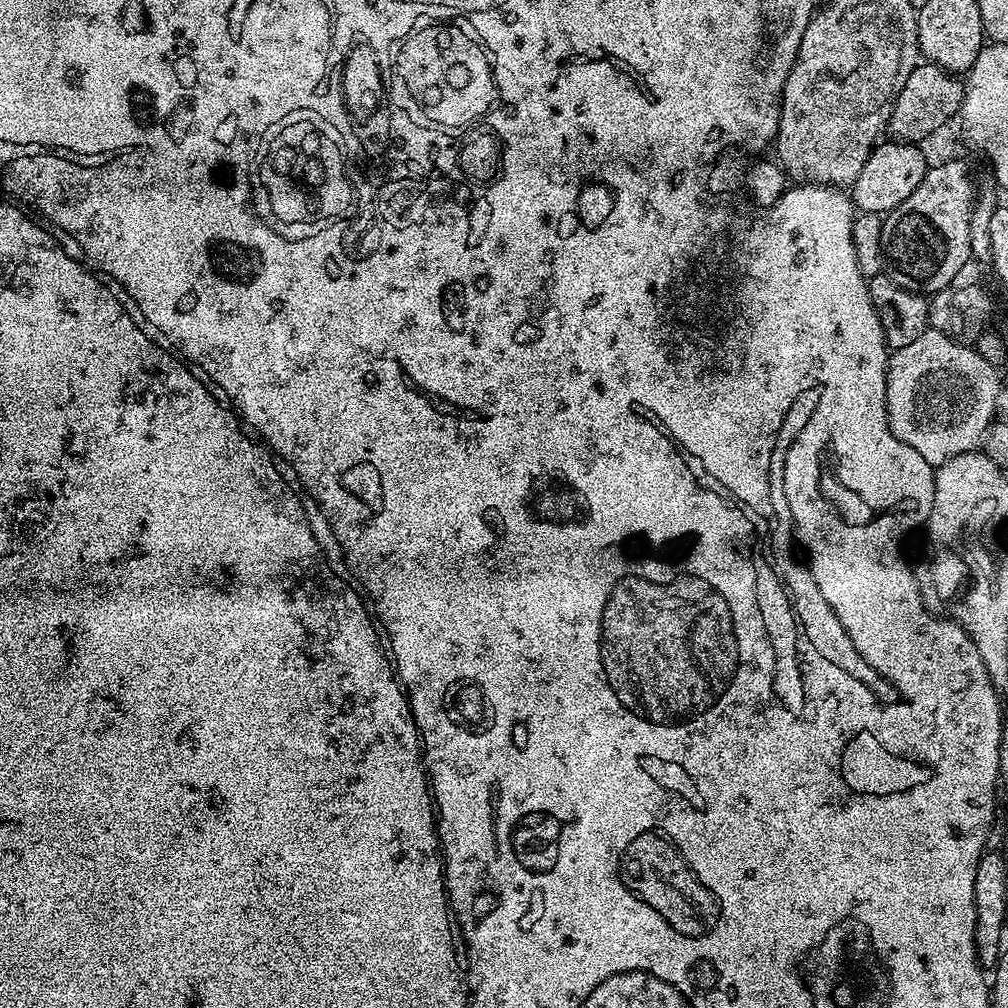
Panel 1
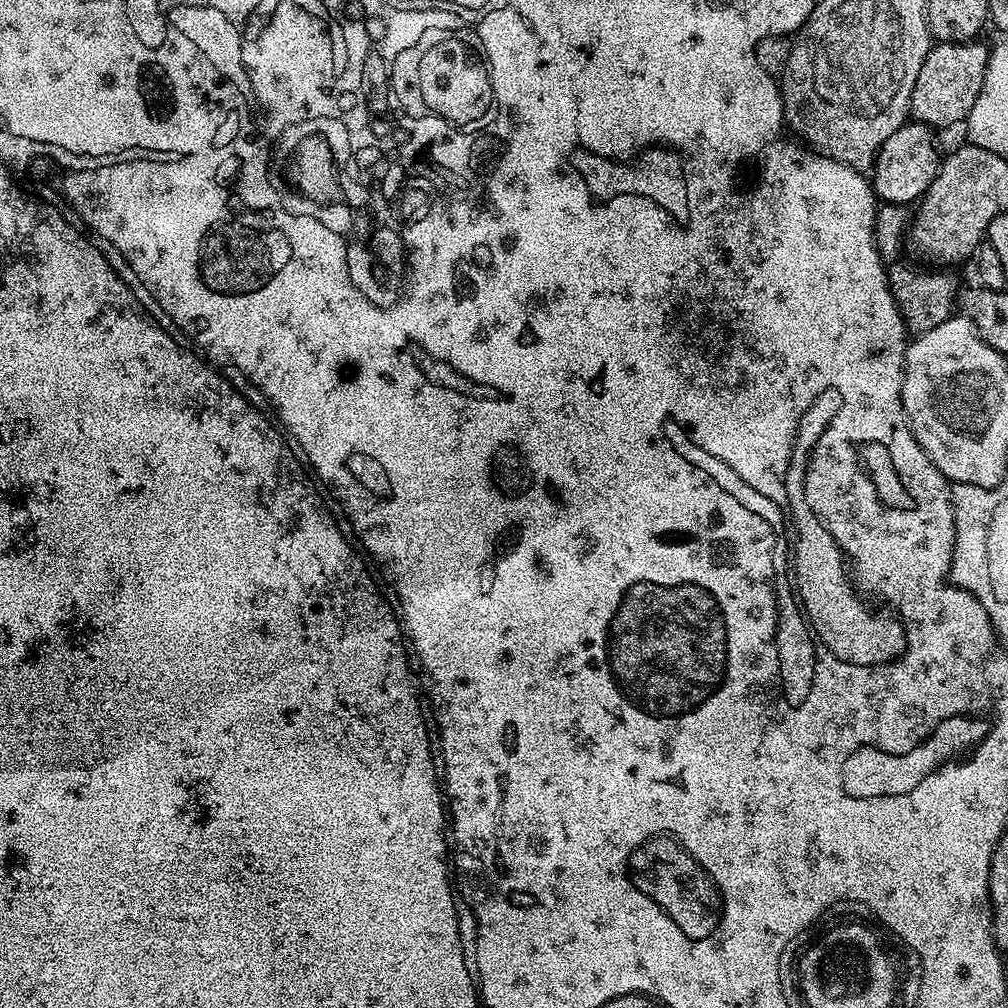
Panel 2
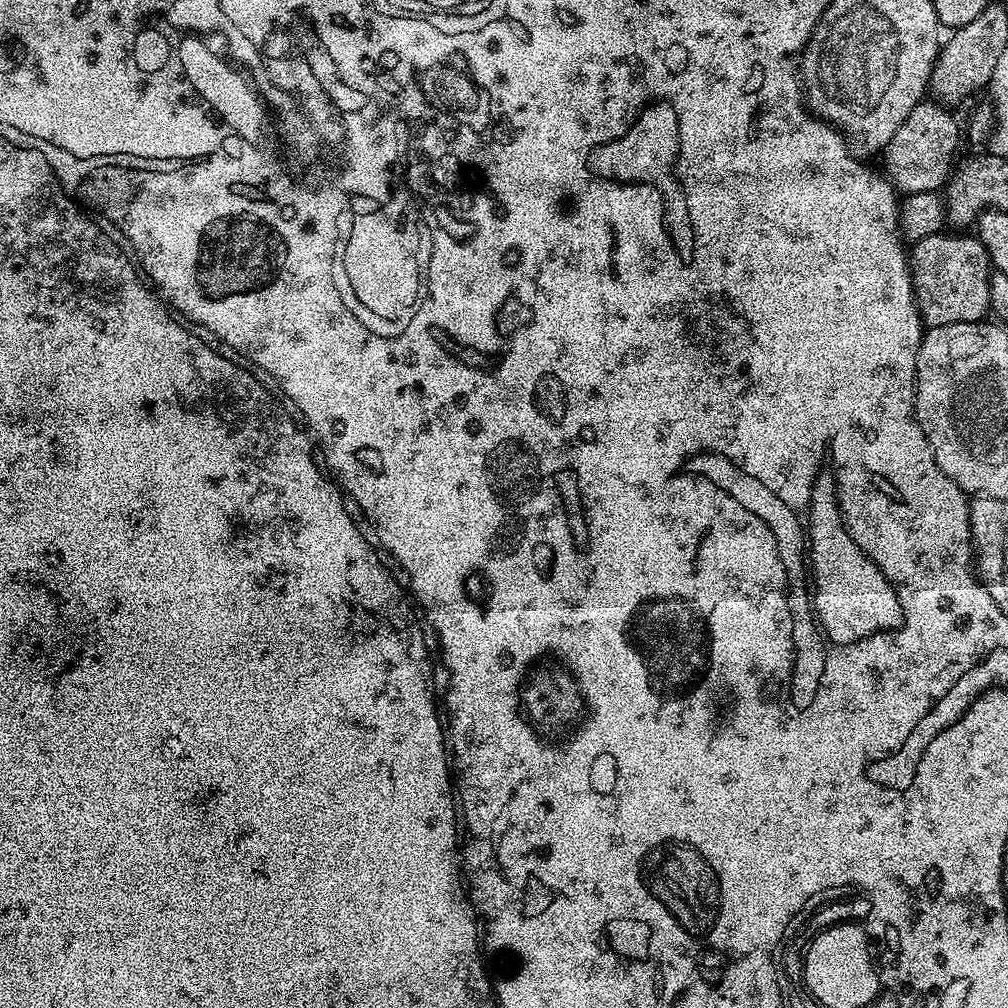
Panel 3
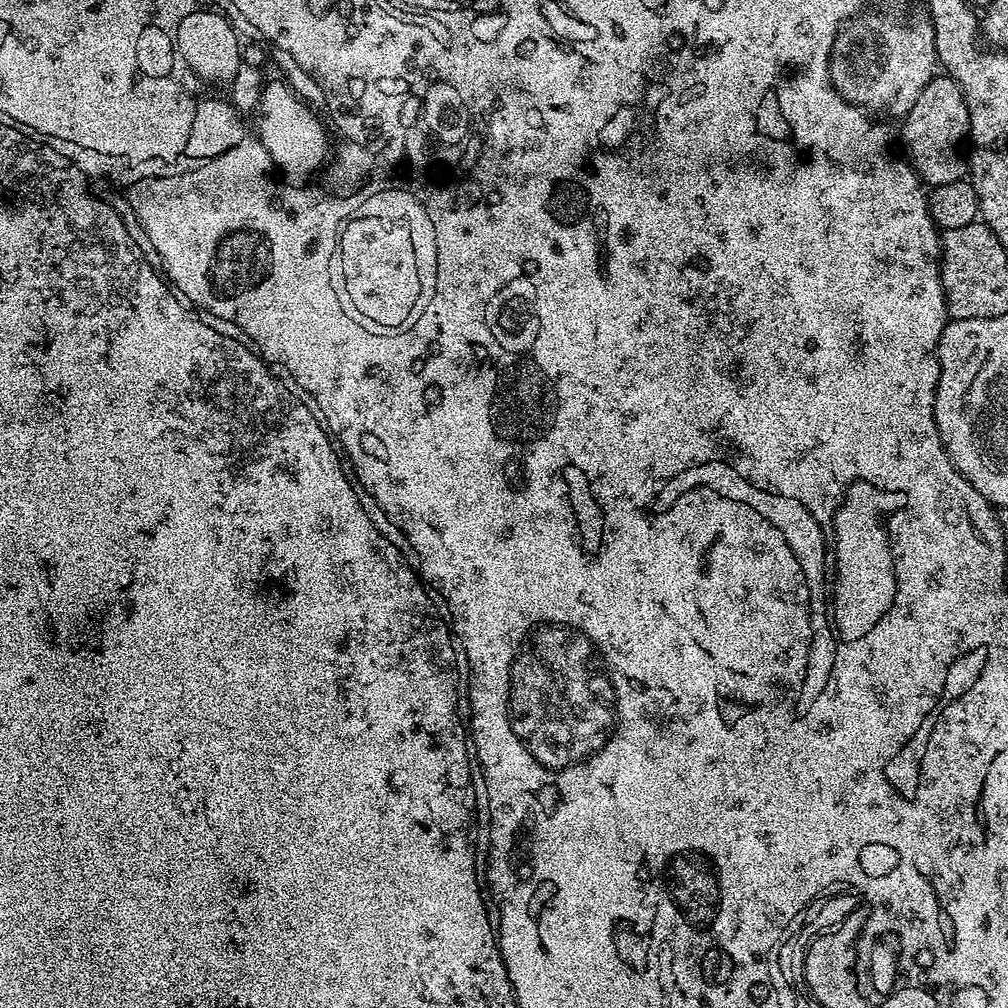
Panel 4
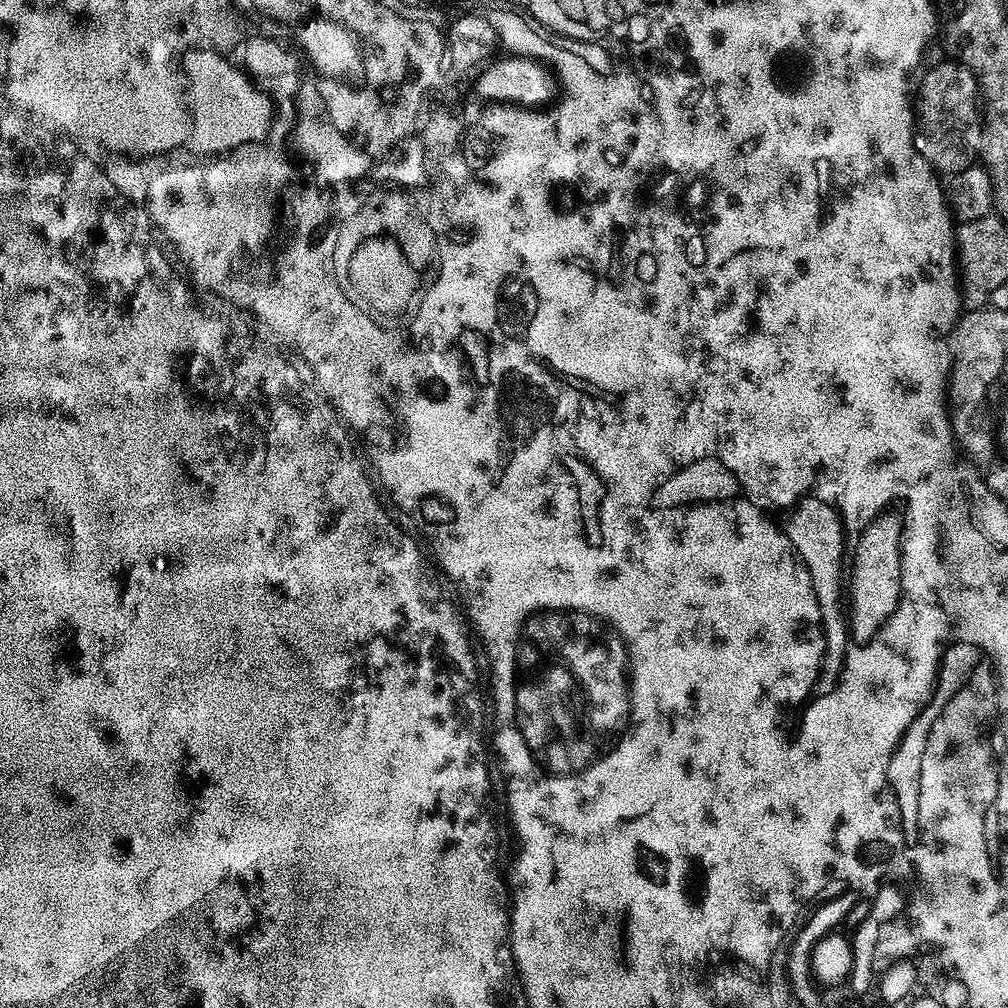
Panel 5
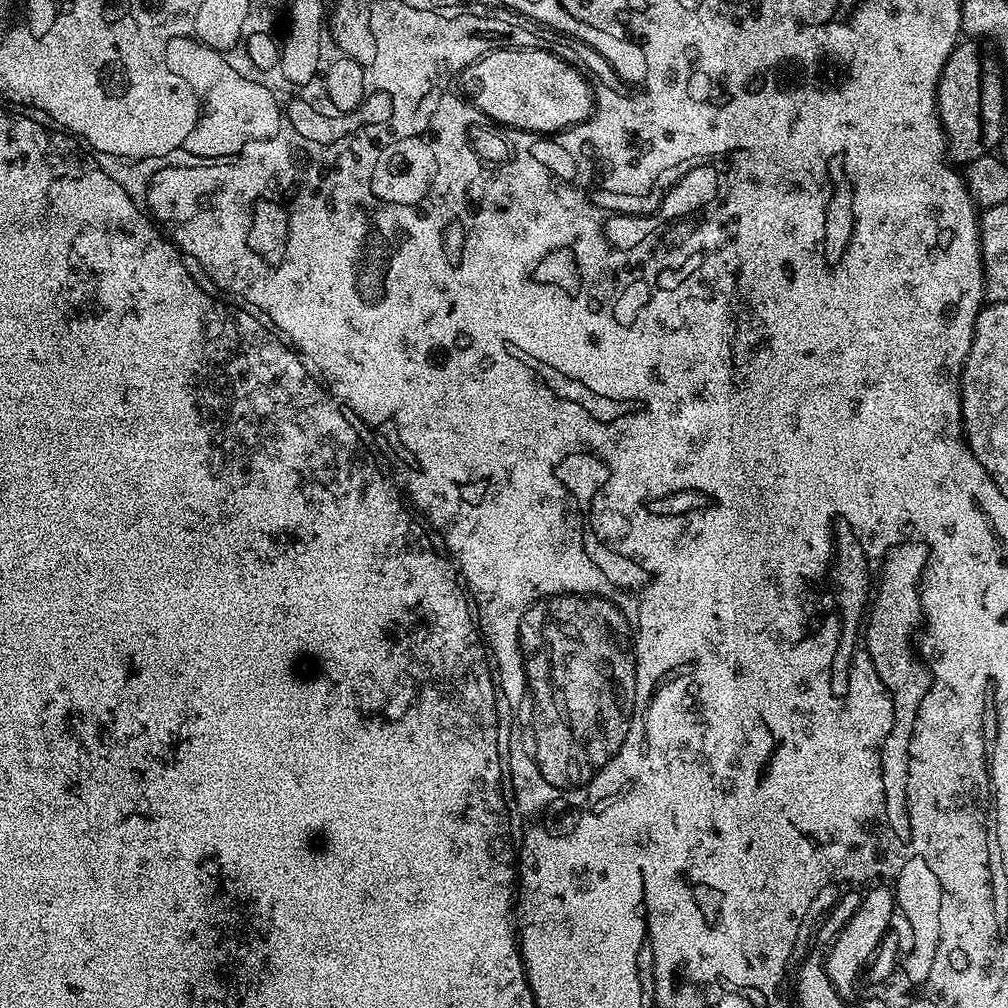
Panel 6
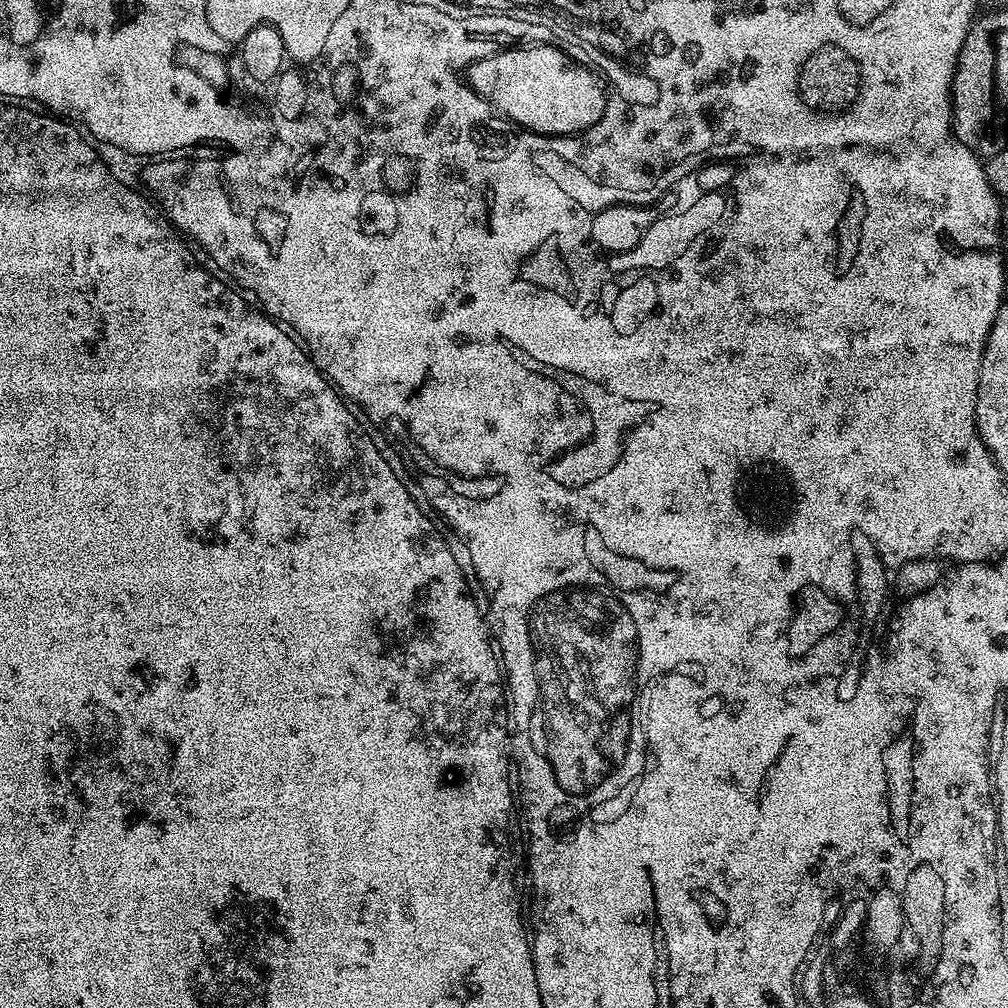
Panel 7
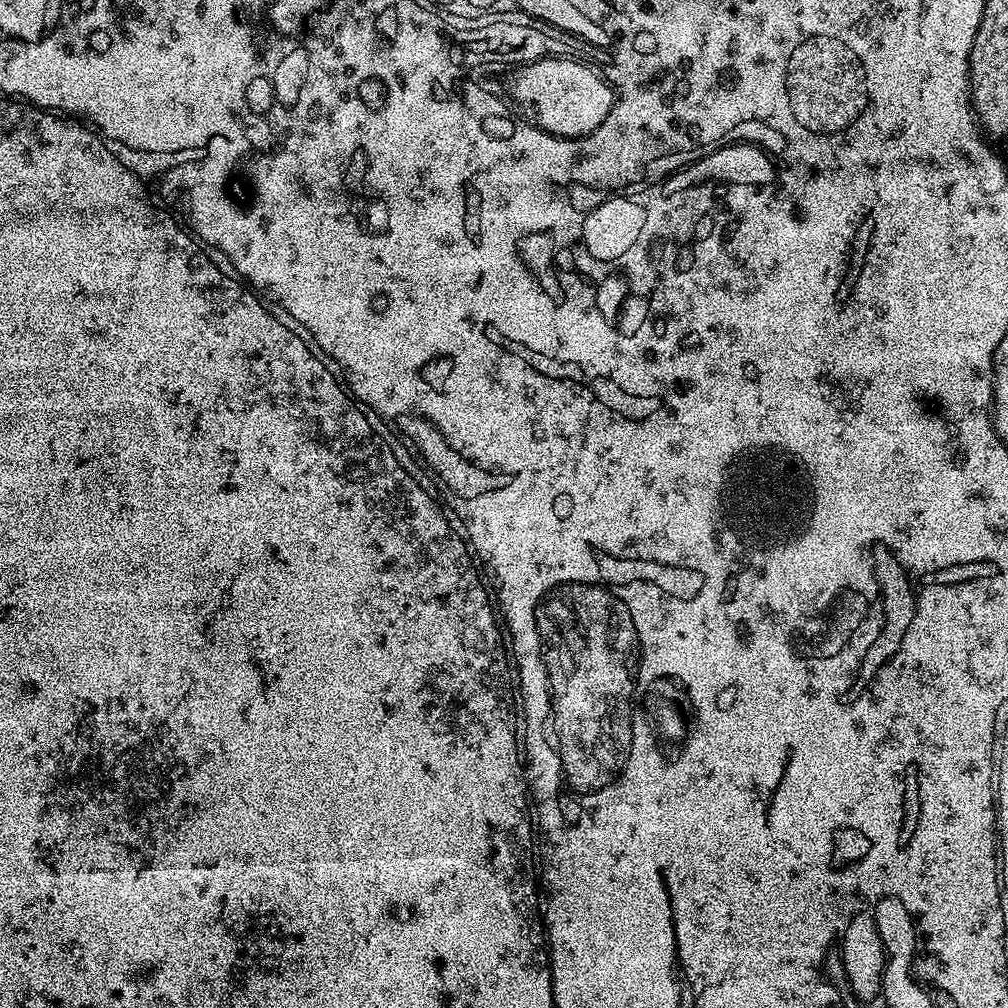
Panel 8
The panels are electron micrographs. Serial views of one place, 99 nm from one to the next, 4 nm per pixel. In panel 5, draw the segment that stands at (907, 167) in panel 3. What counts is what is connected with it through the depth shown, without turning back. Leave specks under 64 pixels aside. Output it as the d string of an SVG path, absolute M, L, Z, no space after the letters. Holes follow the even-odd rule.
M944 58L924 77L914 92L914 107L918 121L916 148L937 173L950 178L977 163L984 133L982 93L976 76L965 64Z

